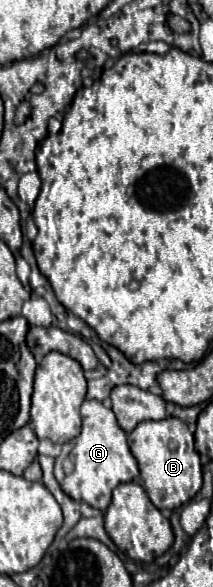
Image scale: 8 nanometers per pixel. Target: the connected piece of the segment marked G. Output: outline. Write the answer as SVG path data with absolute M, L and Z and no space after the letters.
M84 400L80 414L82 414L82 432L78 438L72 440L72 443L62 446L61 454L56 458L54 476L60 488L68 496L72 496L72 500L82 500L92 508L106 512L112 500L112 490L118 484L132 482L134 478L138 478L140 470L136 458L128 448L126 434L118 426L116 416L108 406L104 406L98 400Z

